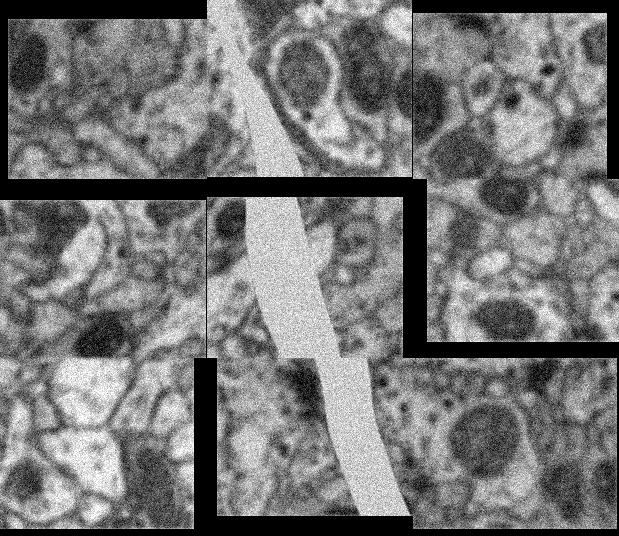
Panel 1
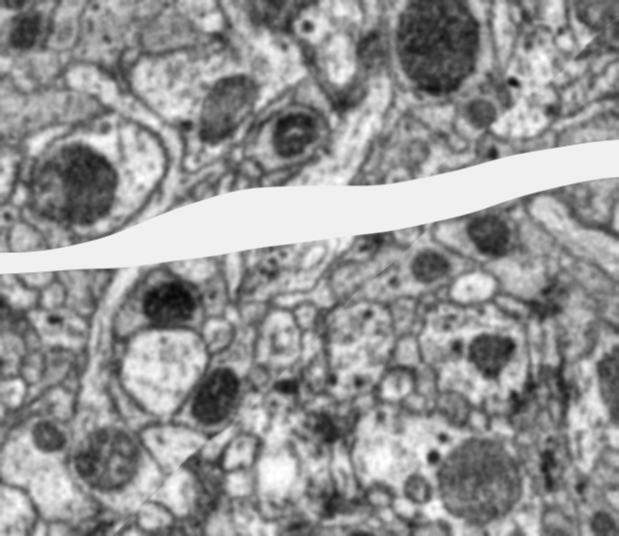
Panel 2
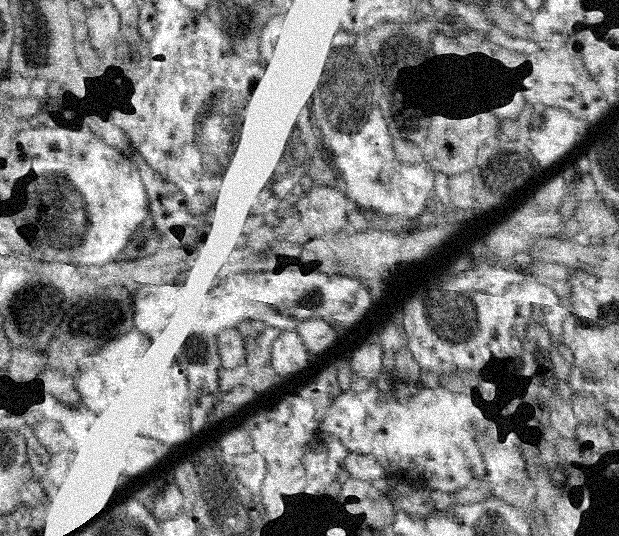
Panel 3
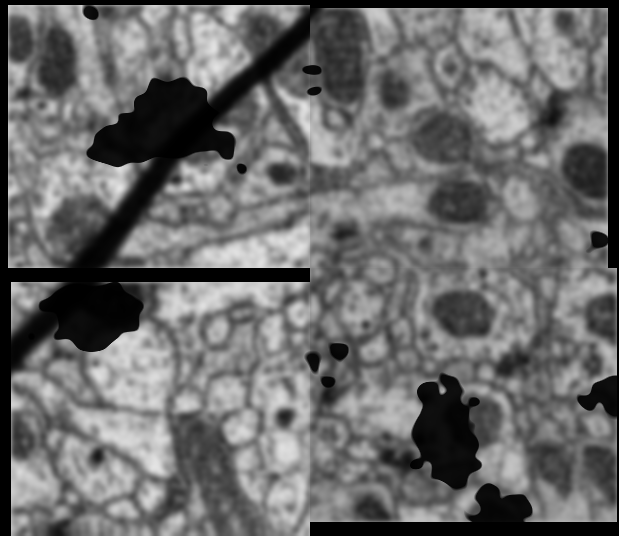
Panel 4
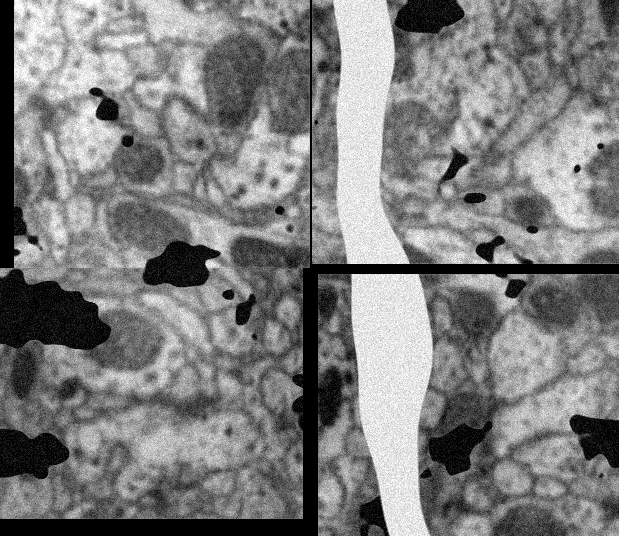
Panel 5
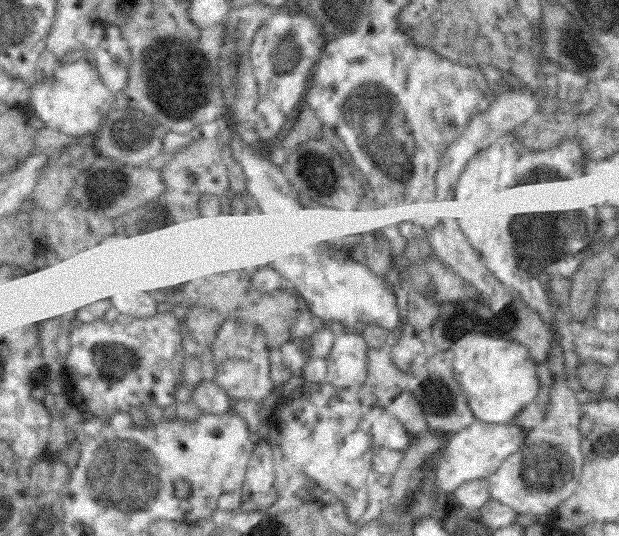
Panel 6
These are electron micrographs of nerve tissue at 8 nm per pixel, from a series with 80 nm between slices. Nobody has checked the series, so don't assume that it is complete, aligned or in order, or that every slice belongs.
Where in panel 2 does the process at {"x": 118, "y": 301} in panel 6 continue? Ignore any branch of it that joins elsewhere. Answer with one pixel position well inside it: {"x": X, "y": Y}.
{"x": 477, "y": 285}

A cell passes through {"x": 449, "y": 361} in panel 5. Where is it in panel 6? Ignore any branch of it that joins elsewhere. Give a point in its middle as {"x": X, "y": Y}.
{"x": 403, "y": 406}

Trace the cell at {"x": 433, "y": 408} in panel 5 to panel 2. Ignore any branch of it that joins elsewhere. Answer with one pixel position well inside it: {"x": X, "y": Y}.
{"x": 240, "y": 454}

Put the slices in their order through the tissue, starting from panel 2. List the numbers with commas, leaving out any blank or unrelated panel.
2, 6, 1, 4, 3, 5

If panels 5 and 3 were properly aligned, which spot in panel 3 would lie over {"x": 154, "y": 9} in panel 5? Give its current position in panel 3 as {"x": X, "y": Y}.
{"x": 491, "y": 12}

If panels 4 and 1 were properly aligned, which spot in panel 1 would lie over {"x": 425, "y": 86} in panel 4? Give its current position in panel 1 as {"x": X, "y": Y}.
{"x": 447, "y": 109}

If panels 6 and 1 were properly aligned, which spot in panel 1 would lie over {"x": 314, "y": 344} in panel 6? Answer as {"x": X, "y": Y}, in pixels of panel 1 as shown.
{"x": 238, "y": 350}

